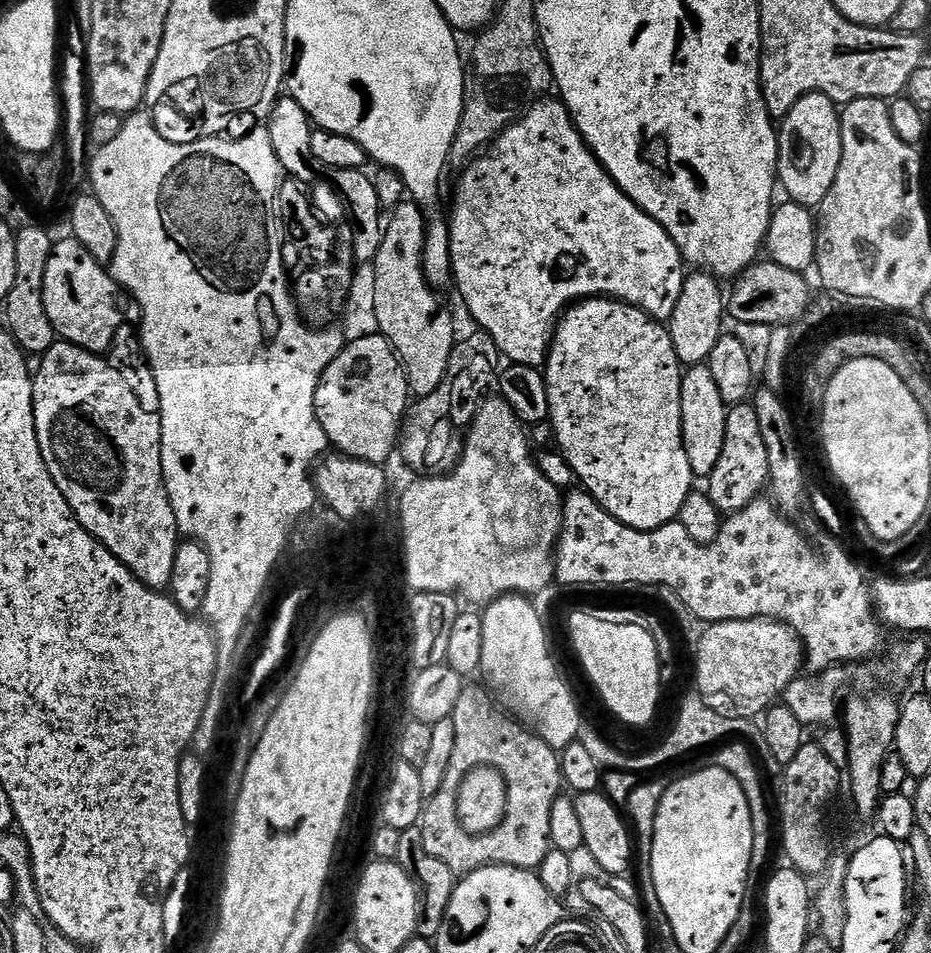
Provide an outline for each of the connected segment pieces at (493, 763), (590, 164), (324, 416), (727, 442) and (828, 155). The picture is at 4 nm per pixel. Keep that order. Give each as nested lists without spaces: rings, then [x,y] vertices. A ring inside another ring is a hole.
[[[464,687],[460,691],[460,697],[450,718],[454,722],[454,754],[450,754],[450,766],[446,770],[446,778],[438,794],[427,797],[418,825],[420,840],[426,846],[426,854],[442,861],[456,878],[463,878],[469,872],[476,872],[480,868],[487,868],[494,864],[504,864],[507,868],[539,869],[550,849],[551,808],[562,792],[560,790],[562,789],[561,757],[557,749],[550,747],[545,740],[533,734],[527,727],[521,726],[515,719],[507,720],[492,705],[491,698],[480,688]],[[480,767],[492,767],[500,772],[508,788],[508,801],[505,806],[505,816],[496,829],[492,832],[472,835],[460,824],[457,796],[468,772]]]
[[[559,98],[541,99],[533,103],[533,108],[524,117],[508,125],[491,145],[493,156],[481,155],[473,159],[459,173],[460,181],[456,184],[456,201],[450,212],[450,235],[452,237],[452,274],[455,291],[460,291],[468,312],[472,315],[475,327],[485,332],[496,343],[499,355],[512,364],[521,364],[531,368],[543,369],[548,359],[548,349],[552,346],[552,334],[562,313],[573,302],[585,298],[615,298],[625,304],[641,308],[654,320],[666,322],[678,306],[678,294],[682,294],[686,261],[680,255],[680,247],[670,238],[670,234],[650,214],[646,214],[627,194],[616,185],[610,173],[601,166],[580,131],[572,122],[568,107]]]
[[[382,334],[357,335],[330,362],[316,391],[316,417],[339,455],[383,465],[397,451],[401,424],[410,405],[408,378],[396,349]]]
[[[751,403],[733,404],[728,408],[726,430],[722,442],[722,454],[718,466],[707,477],[706,491],[721,514],[742,510],[751,500],[757,499],[769,483],[770,462],[766,450],[766,438],[762,438],[762,426],[758,426],[758,414]]]
[[[812,92],[800,99],[785,116],[778,130],[779,162],[777,179],[781,189],[788,191],[787,199],[812,210],[826,198],[834,184],[843,154],[841,115],[837,105],[821,92]]]

